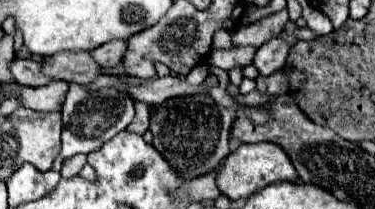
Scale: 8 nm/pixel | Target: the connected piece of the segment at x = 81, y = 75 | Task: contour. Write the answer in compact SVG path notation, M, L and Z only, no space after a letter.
M65 51L41 61L43 73L53 79L89 85L101 73L101 67L93 61L87 51Z

